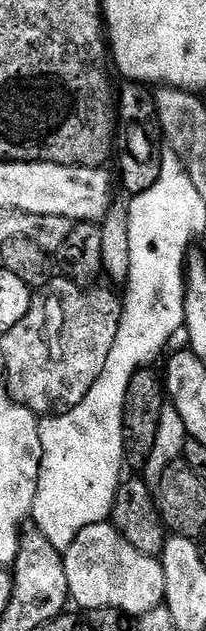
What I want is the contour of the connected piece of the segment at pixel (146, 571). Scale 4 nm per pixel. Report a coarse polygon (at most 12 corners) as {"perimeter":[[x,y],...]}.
{"perimeter":[[114,524],[62,554],[69,593],[142,615],[165,597],[161,565]]}

